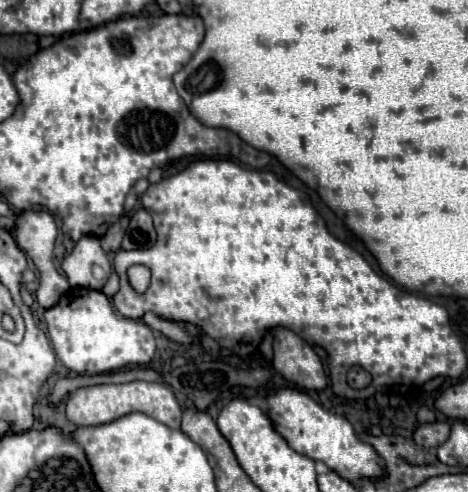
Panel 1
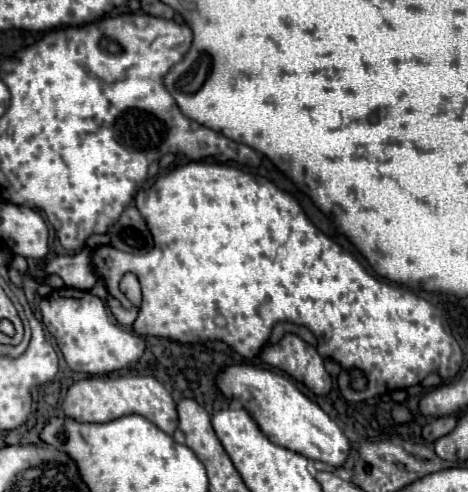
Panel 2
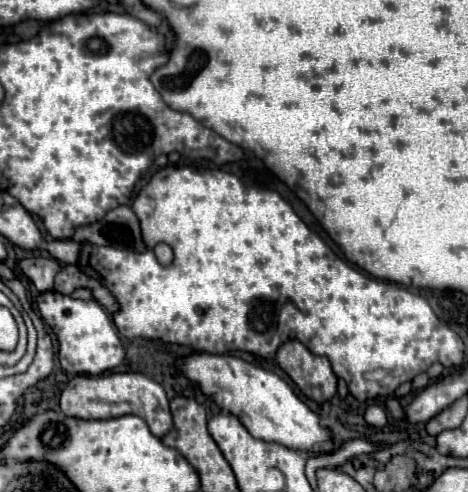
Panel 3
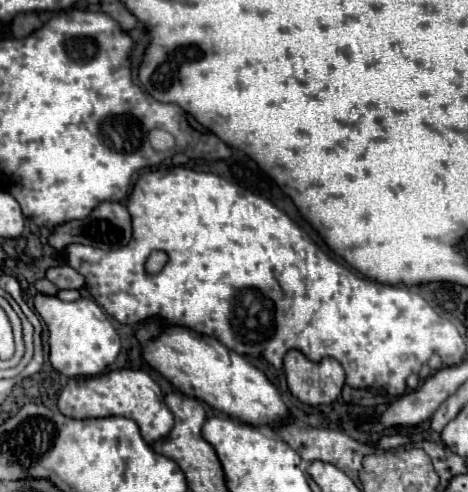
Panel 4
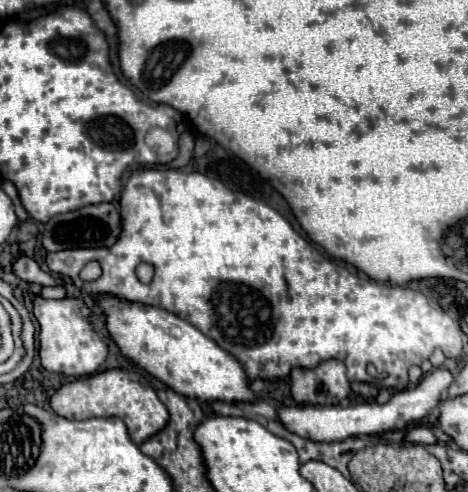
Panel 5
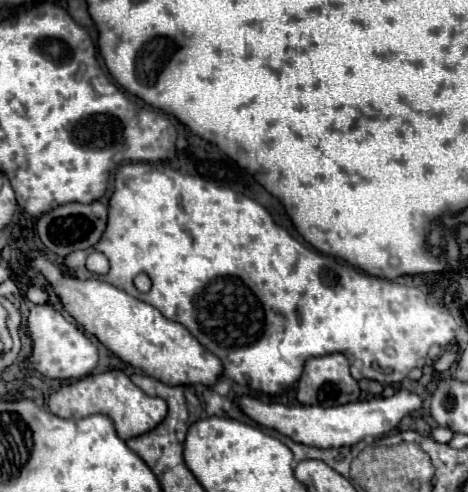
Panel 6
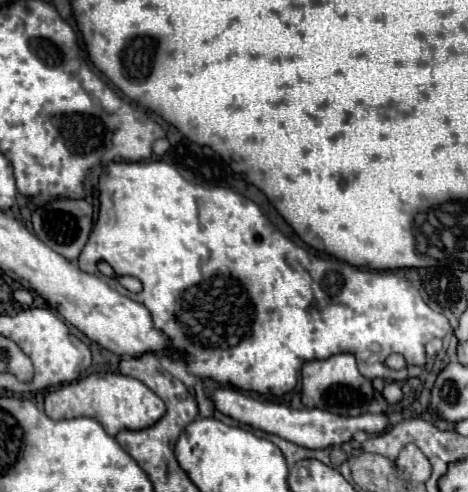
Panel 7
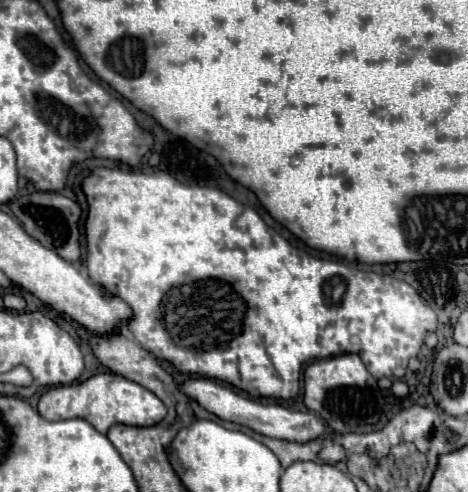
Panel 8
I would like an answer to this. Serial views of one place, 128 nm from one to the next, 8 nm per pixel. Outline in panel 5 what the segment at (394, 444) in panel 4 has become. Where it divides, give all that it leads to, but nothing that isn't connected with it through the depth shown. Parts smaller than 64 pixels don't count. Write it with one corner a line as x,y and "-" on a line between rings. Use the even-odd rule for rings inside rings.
418,426
418,428
412,428
408,432
408,440
410,442
418,442
418,444
434,444
436,442
436,436
430,428
426,426

